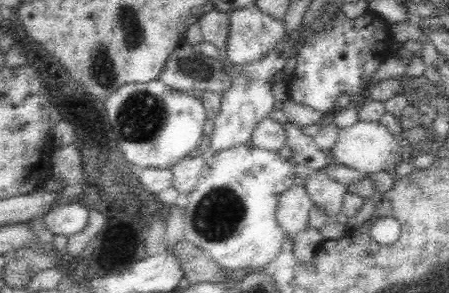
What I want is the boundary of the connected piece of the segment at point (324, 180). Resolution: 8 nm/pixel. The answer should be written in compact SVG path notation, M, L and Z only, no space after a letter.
M311 172L305 180L299 180L317 207L329 215L329 222L335 222L341 213L347 188L324 172Z

